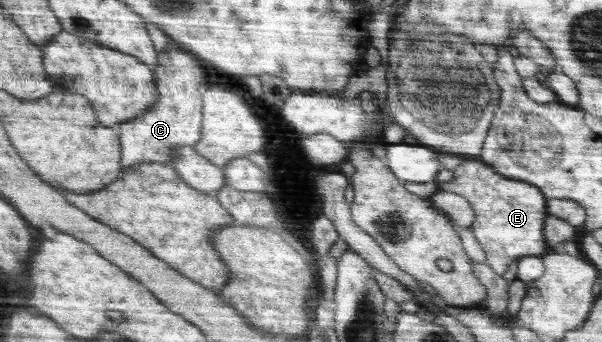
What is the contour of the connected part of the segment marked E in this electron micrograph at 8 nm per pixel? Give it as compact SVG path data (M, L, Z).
M466 159L453 169L453 179L448 182L439 182L439 189L451 191L464 196L475 213L472 225L474 239L480 243L480 247L486 252L485 264L487 264L497 275L505 277L509 274L512 262L527 256L543 256L547 253L549 246L545 237L544 215L546 215L546 199L538 186L522 180L507 178L493 169L493 166L479 159Z

